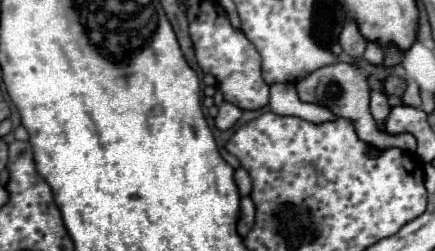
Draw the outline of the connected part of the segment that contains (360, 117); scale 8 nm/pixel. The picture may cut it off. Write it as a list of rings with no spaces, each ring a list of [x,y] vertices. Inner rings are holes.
[[[388,44],[388,46],[386,46],[386,52],[384,52],[382,64],[374,66],[374,64],[366,62],[362,56],[360,56],[360,58],[354,58],[352,62],[330,64],[330,66],[324,66],[324,68],[320,68],[320,70],[314,70],[314,72],[308,74],[304,80],[300,80],[300,82],[296,84],[296,90],[298,90],[300,100],[326,106],[326,108],[330,108],[336,116],[346,118],[346,120],[352,120],[354,126],[356,126],[358,136],[360,136],[364,142],[370,142],[370,144],[374,144],[374,146],[378,146],[378,148],[398,146],[398,148],[402,148],[402,150],[414,152],[414,150],[416,150],[416,138],[412,138],[412,134],[404,133],[392,136],[386,132],[380,132],[378,126],[376,126],[376,122],[372,120],[372,114],[370,114],[370,84],[368,84],[368,76],[378,74],[380,78],[386,78],[386,70],[392,68],[392,66],[400,66],[402,60],[404,60],[404,52],[398,50],[394,44]]]

